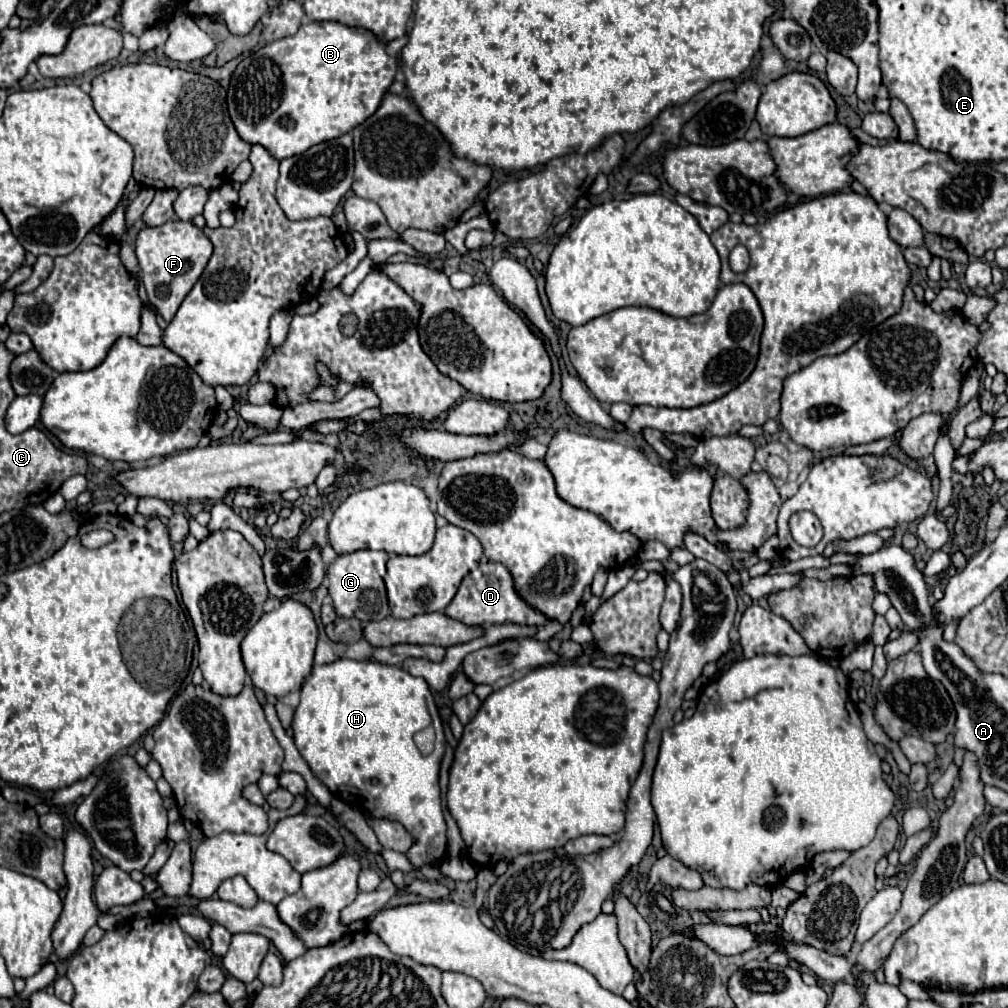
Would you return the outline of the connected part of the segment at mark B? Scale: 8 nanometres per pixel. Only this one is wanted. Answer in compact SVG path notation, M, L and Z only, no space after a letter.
M313 21L299 27L291 37L267 43L245 57L233 71L227 89L227 111L239 137L251 145L263 145L271 157L287 159L309 147L341 137L371 117L397 73L397 59L387 55L385 43L373 33L335 21Z

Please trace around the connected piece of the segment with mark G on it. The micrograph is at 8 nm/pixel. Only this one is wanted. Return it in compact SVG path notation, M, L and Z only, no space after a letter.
M353 551L347 555L339 555L327 571L329 577L329 595L333 599L335 613L339 617L357 617L363 623L369 621L381 621L389 615L389 605L387 605L387 593L385 593L385 583L383 576L386 574L386 564L388 554L384 551Z

